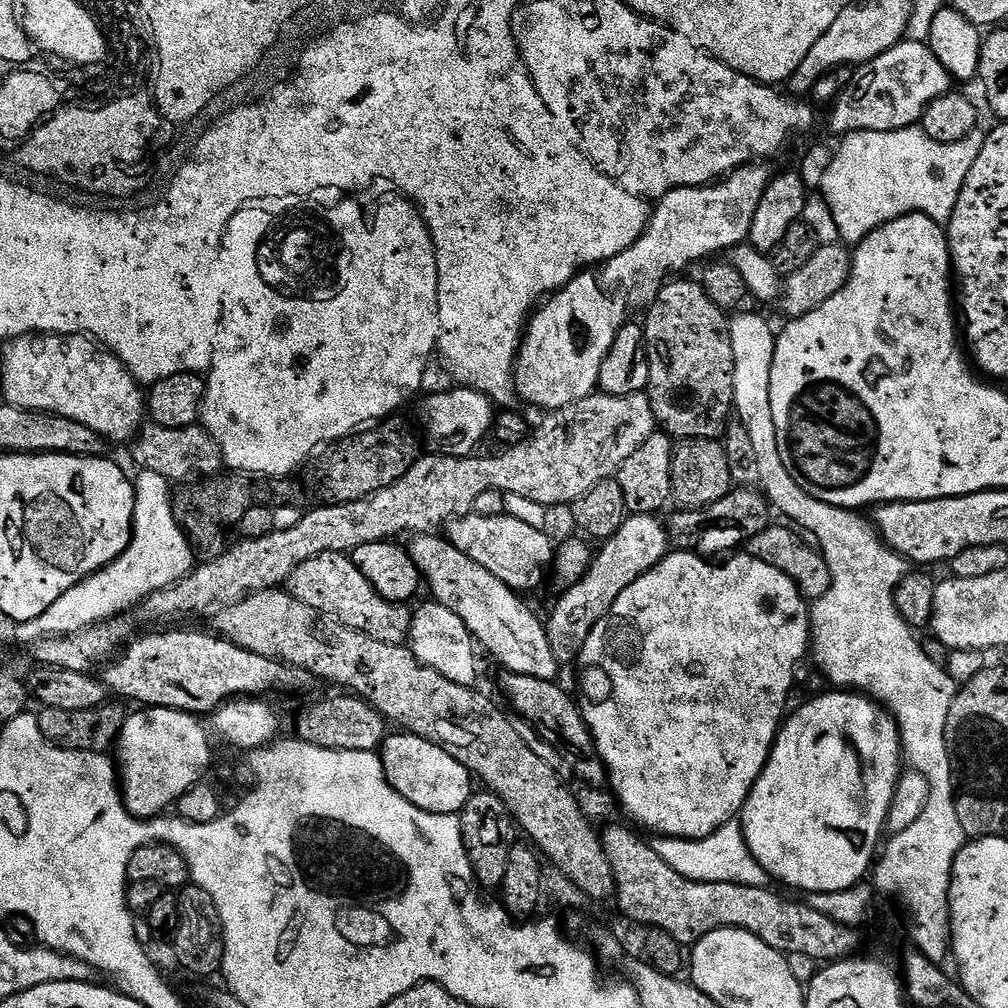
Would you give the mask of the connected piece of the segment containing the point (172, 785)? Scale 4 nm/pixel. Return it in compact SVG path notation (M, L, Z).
M149 708L136 710L125 719L118 741L118 779L124 797L124 805L131 816L151 820L167 813L176 801L190 790L190 786L205 779L204 771L212 764L212 748L208 745L208 732L200 725L201 717L191 712L180 712L176 708Z

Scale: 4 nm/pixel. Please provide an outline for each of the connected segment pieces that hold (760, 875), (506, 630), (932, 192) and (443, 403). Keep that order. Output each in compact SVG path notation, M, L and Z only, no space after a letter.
M739 823L723 824L714 834L705 840L679 840L669 836L661 836L654 844L656 853L678 874L691 880L706 882L730 882L755 888L769 887L768 871L750 854L750 846L744 837L743 827Z
M416 534L406 547L414 566L418 566L423 583L432 591L431 599L454 610L470 630L473 641L501 664L507 673L556 680L560 665L554 658L547 627L530 610L517 591L499 581L485 567L468 558L440 534Z
M920 126L893 132L850 132L839 141L840 149L835 149L819 194L807 197L802 222L814 230L821 245L843 241L848 246L861 244L886 222L915 212L947 225L984 137L985 133L977 130L962 142L934 142Z
M463 386L438 392L424 399L420 406L420 420L426 430L424 442L435 455L464 457L473 455L480 441L487 439L495 425L496 408L493 399L483 392Z

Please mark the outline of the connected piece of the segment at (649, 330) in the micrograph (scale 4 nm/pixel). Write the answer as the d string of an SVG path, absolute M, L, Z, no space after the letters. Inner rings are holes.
M672 278L661 287L655 300L647 305L648 317L642 320L644 333L646 334L646 346L648 347L648 361L650 362L650 378L646 395L653 413L656 415L657 425L669 436L677 441L682 440L720 440L724 431L728 429L730 417L734 412L732 399L734 398L734 346L730 342L730 316L725 309L720 308L704 293L703 283L692 280L680 280L684 278Z

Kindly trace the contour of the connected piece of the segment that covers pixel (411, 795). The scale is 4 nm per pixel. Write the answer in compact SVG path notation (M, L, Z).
M400 730L397 733L397 736L389 735L378 752L390 786L398 790L406 802L418 806L418 810L443 816L459 814L474 791L472 773L442 746L412 732Z

